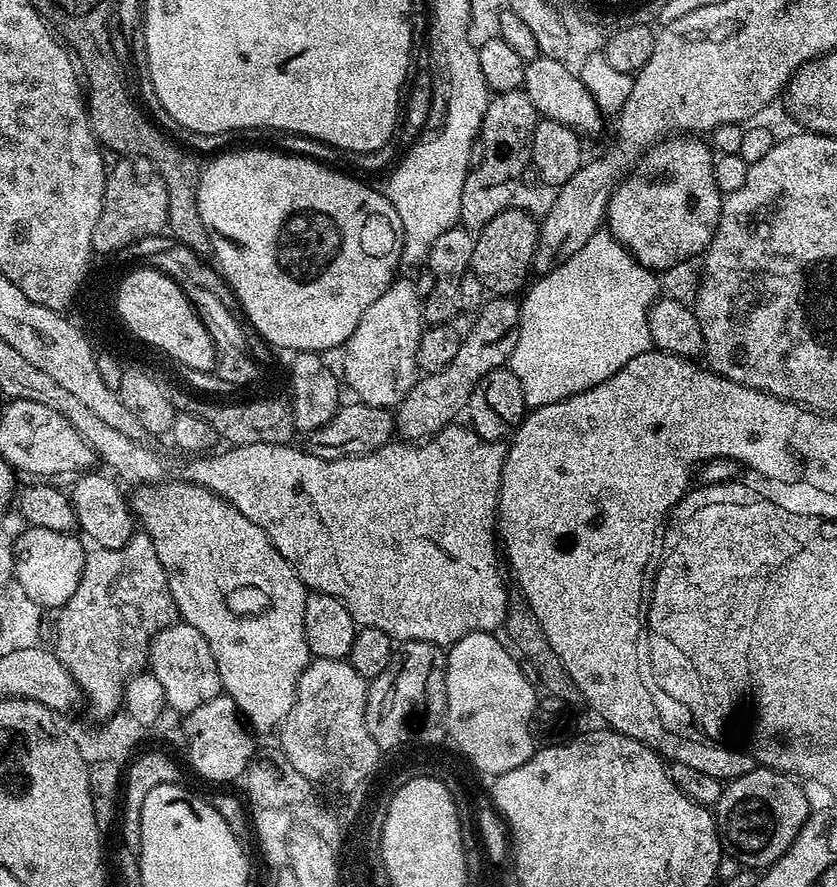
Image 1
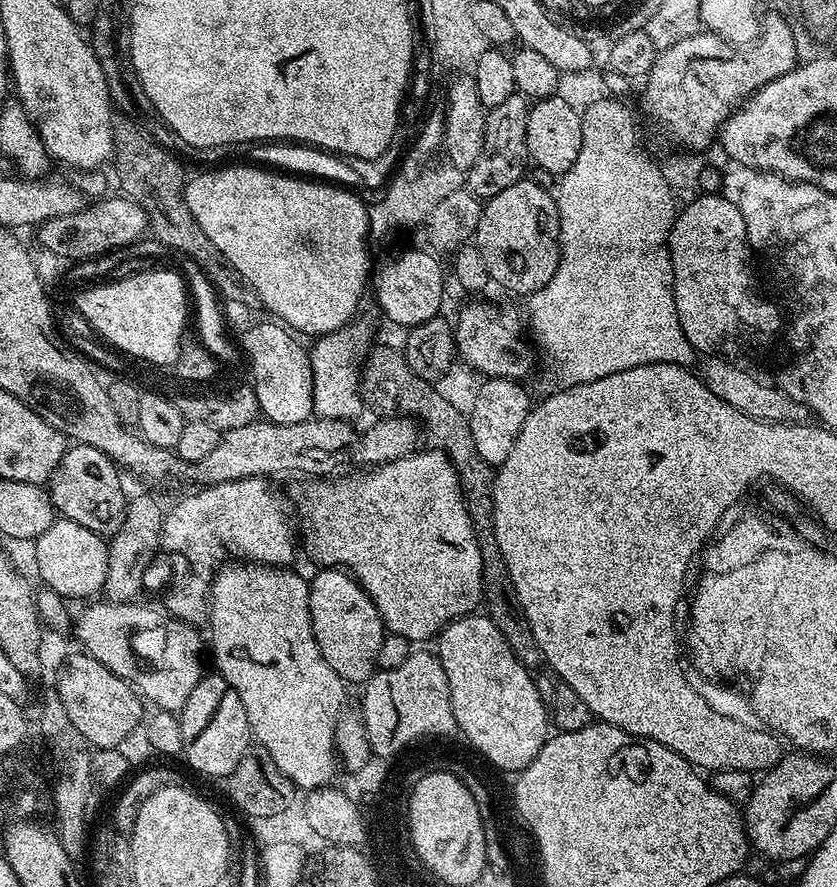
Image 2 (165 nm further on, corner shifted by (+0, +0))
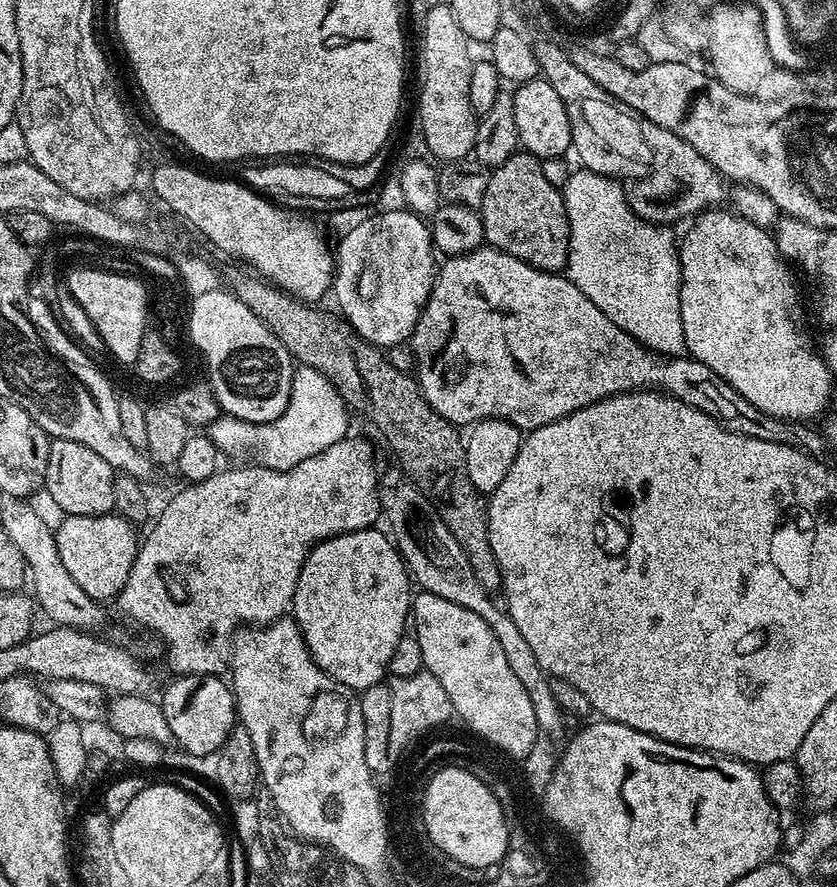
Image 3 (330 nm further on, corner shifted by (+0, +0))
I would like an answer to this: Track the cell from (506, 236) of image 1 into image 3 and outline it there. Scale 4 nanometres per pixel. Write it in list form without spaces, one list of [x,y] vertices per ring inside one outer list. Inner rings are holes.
[[[518,150],[506,162],[491,169],[486,194],[479,206],[484,239],[491,247],[502,250],[543,272],[563,273],[568,267],[568,215],[561,189],[550,186],[542,174],[542,166],[529,152]]]

